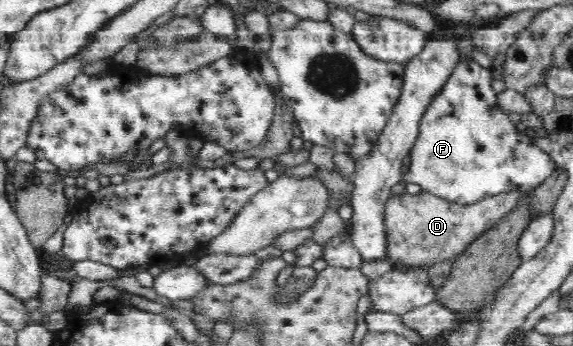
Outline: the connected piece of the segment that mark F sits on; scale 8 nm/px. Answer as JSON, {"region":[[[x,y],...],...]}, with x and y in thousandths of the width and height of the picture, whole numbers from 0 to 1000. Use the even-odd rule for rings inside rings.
{"region":[[[817,168],[817,176],[805,176],[796,188],[787,231],[770,275],[750,298],[747,321],[736,338],[731,393],[714,442],[717,465],[705,529],[729,529],[750,564],[813,595],[831,590],[846,569],[869,566],[876,558],[901,552],[927,558],[969,497],[972,477],[965,454],[918,387],[904,384],[887,329],[876,321],[855,234],[859,205],[838,194],[825,171]]]}

